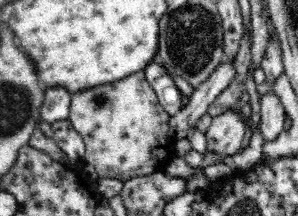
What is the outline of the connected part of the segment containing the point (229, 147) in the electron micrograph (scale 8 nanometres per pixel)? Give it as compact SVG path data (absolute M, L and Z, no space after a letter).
M233 111L212 117L212 123L205 132L205 155L212 153L227 157L240 152L243 149L245 129L241 119Z

